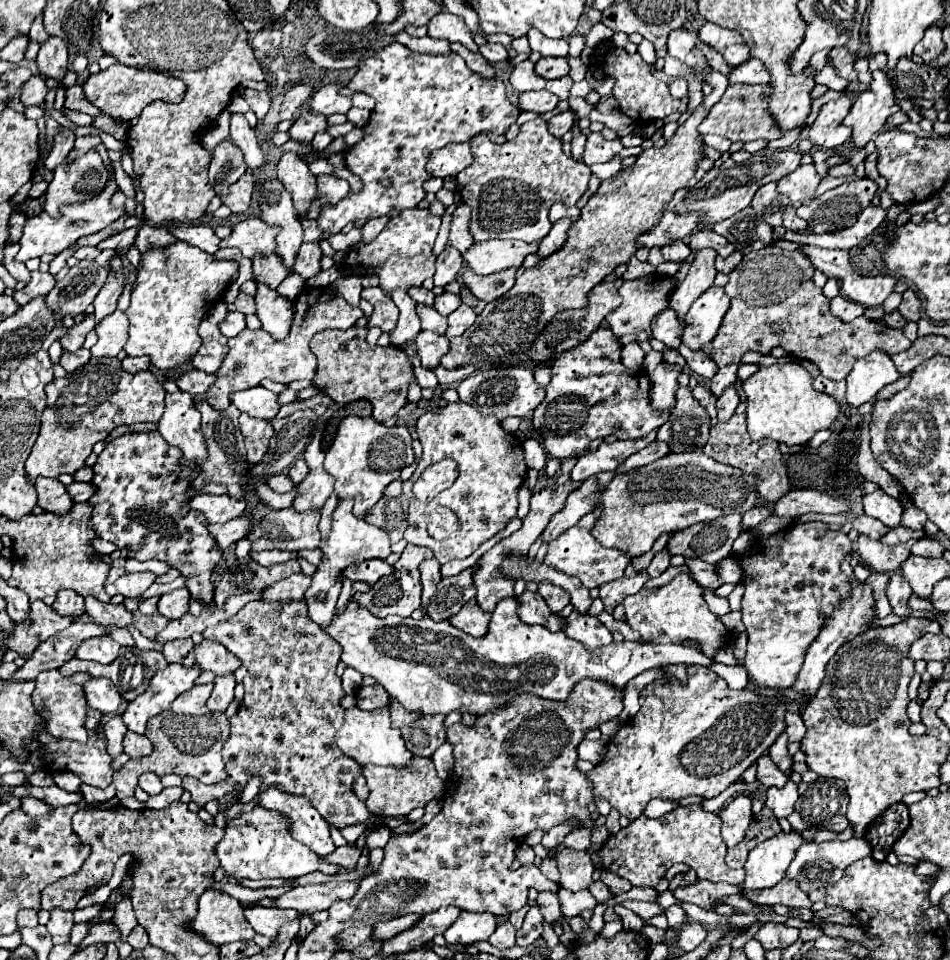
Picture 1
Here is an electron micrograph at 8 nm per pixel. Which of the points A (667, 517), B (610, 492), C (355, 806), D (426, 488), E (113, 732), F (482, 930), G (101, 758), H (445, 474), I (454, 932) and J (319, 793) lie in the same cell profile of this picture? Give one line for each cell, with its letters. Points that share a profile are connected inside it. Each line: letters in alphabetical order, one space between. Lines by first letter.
A B
C J
D H
E
F I
G

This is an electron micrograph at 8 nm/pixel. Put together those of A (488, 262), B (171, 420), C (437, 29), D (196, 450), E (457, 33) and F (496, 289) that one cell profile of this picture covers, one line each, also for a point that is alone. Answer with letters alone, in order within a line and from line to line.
A
B D
C E
F

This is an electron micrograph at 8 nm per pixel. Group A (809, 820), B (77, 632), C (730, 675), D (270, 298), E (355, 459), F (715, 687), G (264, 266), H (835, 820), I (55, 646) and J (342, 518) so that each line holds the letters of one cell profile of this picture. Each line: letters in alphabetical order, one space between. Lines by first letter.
A H
B I
C
D
E
F
G
J

